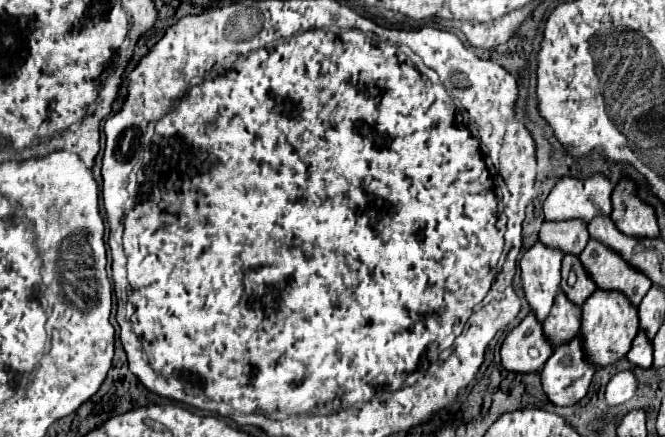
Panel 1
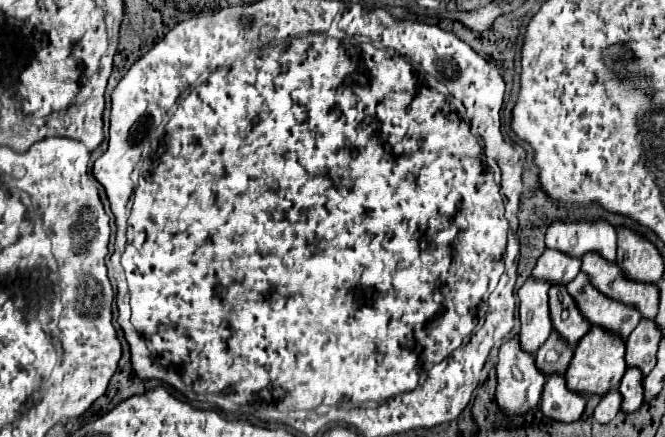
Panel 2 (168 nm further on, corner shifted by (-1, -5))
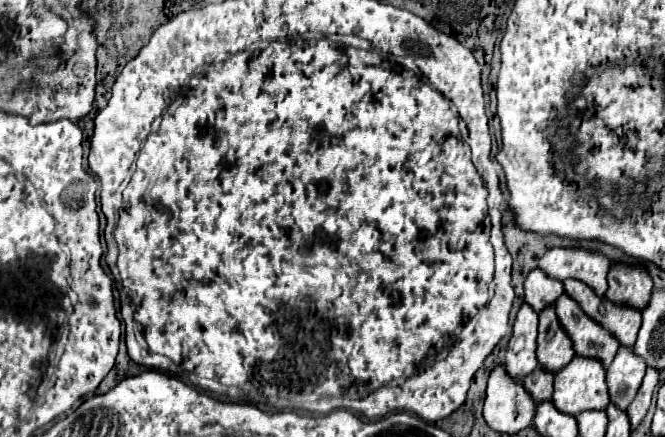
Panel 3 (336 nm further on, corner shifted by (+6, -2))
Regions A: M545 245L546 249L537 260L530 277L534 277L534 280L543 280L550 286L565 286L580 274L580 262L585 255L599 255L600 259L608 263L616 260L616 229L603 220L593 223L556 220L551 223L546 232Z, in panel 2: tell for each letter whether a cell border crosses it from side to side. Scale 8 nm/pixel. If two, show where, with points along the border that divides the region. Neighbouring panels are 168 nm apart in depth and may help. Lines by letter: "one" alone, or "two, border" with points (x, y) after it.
A: two, border (546, 248), (552, 248), (573, 258), (581, 259)

